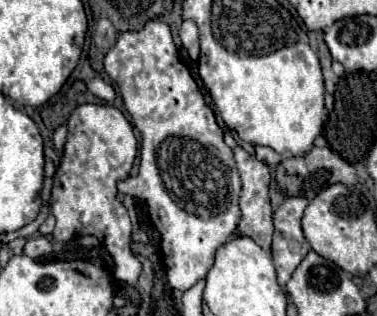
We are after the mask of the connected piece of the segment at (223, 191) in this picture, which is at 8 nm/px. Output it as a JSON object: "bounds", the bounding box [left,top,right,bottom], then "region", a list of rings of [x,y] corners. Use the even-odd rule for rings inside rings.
{"bounds":[105,22,241,292],"region":[[[147,22],[139,32],[123,32],[117,44],[105,56],[105,72],[119,86],[123,104],[131,114],[135,128],[141,132],[141,166],[135,178],[119,184],[119,192],[137,196],[147,202],[149,216],[161,234],[163,262],[167,266],[167,282],[181,292],[189,290],[197,280],[205,278],[211,266],[215,248],[225,244],[235,234],[241,210],[241,178],[235,168],[233,150],[223,142],[223,130],[217,124],[213,110],[205,104],[203,94],[189,70],[179,62],[171,30],[165,22]]]}

